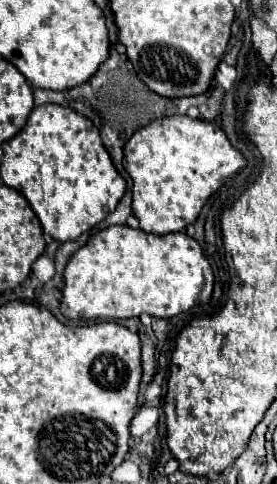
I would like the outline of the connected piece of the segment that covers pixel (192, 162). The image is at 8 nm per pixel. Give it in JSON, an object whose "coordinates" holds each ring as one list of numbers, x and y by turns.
{"coordinates":[[188,115,160,117,148,123,128,139,128,145,124,145,124,169,132,177,132,211,140,221,140,229,154,235,182,231,196,221,206,199,222,185,222,179,232,177,244,165,246,159,230,145,226,133,218,125,190,119]]}

